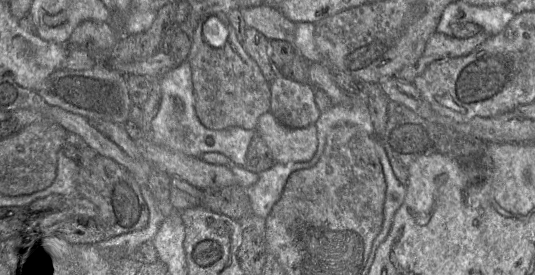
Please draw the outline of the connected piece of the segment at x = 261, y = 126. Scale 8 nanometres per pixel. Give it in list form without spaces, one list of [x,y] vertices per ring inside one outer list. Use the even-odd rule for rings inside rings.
[[[271,112],[259,117],[256,133],[264,140],[277,163],[309,161],[317,151],[318,137],[315,125],[290,129],[278,122]]]

